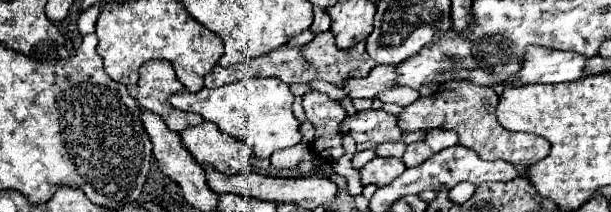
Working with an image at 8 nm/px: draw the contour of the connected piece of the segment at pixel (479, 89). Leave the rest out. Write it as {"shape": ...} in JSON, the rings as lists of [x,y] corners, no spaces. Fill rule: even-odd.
{"shape":[[[450,80],[434,96],[418,98],[398,116],[398,126],[406,132],[444,128],[454,130],[460,138],[460,144],[474,150],[482,160],[504,160],[514,166],[532,166],[550,154],[550,142],[536,134],[508,132],[496,122],[496,102],[500,100],[498,92],[490,86],[476,86],[474,82]]]}

